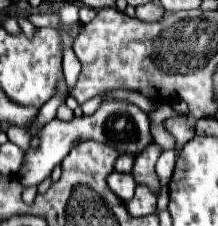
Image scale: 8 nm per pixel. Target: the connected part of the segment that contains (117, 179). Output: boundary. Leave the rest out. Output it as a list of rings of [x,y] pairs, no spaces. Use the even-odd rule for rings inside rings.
[[[111,173],[109,177],[107,177],[107,183],[109,183],[109,187],[111,187],[111,191],[119,197],[119,199],[123,199],[123,201],[129,201],[131,197],[133,197],[133,193],[135,193],[135,179],[131,177],[131,175],[127,175],[127,173]]]

